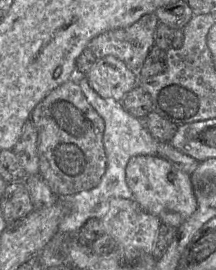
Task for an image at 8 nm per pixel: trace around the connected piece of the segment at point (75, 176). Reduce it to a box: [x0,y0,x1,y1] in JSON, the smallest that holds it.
[30,79,107,196]

